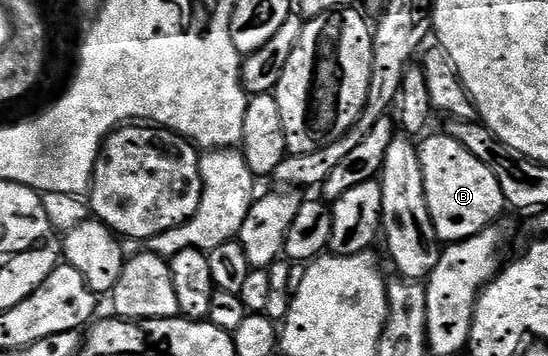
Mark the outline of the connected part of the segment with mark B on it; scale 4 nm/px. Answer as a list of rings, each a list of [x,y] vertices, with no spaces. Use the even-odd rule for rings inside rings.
[[[427,136],[419,141],[418,147],[426,206],[430,210],[437,240],[445,245],[456,244],[478,234],[483,228],[493,227],[499,221],[496,219],[506,212],[502,186],[498,186],[496,175],[453,136]]]

